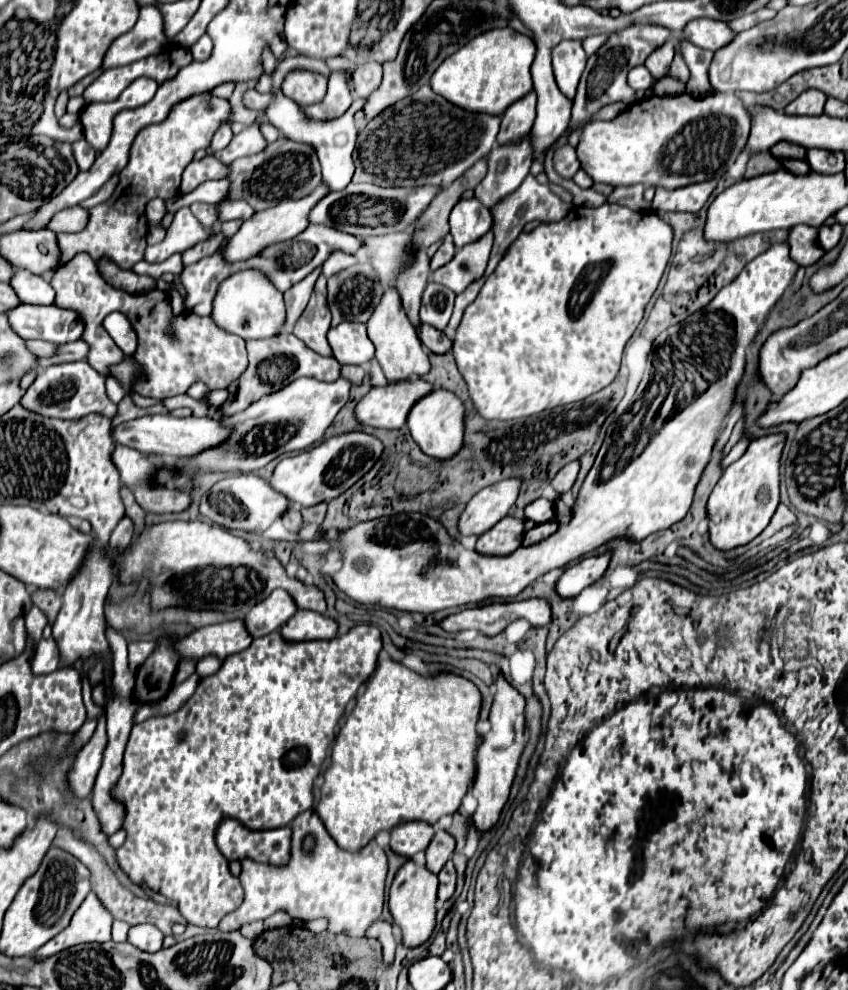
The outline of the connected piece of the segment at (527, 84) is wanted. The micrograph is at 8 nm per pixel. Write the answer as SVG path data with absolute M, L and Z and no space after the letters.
M509 26L493 28L491 32L483 32L483 36L475 36L475 40L455 52L455 56L449 56L435 70L435 76L431 76L431 88L469 112L479 110L501 116L507 106L533 90L529 72L533 58L535 42L529 36Z

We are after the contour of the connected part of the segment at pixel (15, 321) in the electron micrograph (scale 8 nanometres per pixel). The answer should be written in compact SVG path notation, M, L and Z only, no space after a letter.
M21 304L7 318L19 336L47 340L57 346L81 340L85 324L75 310L65 310L59 306L31 306Z

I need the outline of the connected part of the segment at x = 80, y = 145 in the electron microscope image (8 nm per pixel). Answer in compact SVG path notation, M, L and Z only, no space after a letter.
M83 138L77 140L77 142L73 142L71 146L73 146L73 156L77 160L79 170L89 170L93 166L95 158L97 158L97 152Z

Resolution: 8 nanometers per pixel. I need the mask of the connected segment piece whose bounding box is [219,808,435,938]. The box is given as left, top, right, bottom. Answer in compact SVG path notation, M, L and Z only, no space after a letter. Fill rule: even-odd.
M315 808L303 812L291 824L291 858L285 866L261 864L249 858L241 860L241 886L245 890L243 904L227 914L219 922L219 930L233 932L245 924L265 920L277 910L287 910L293 918L301 920L315 920L315 918L329 918L331 932L349 932L351 936L363 936L365 930L381 916L383 900L385 900L385 880L388 872L388 859L384 848L389 844L391 850L399 856L411 858L417 852L425 850L429 840L433 838L435 830L431 824L415 822L415 824L399 824L390 831L381 831L359 852L343 852L335 840L325 830L321 818L317 816ZM305 834L315 836L315 852L303 854L301 842Z

